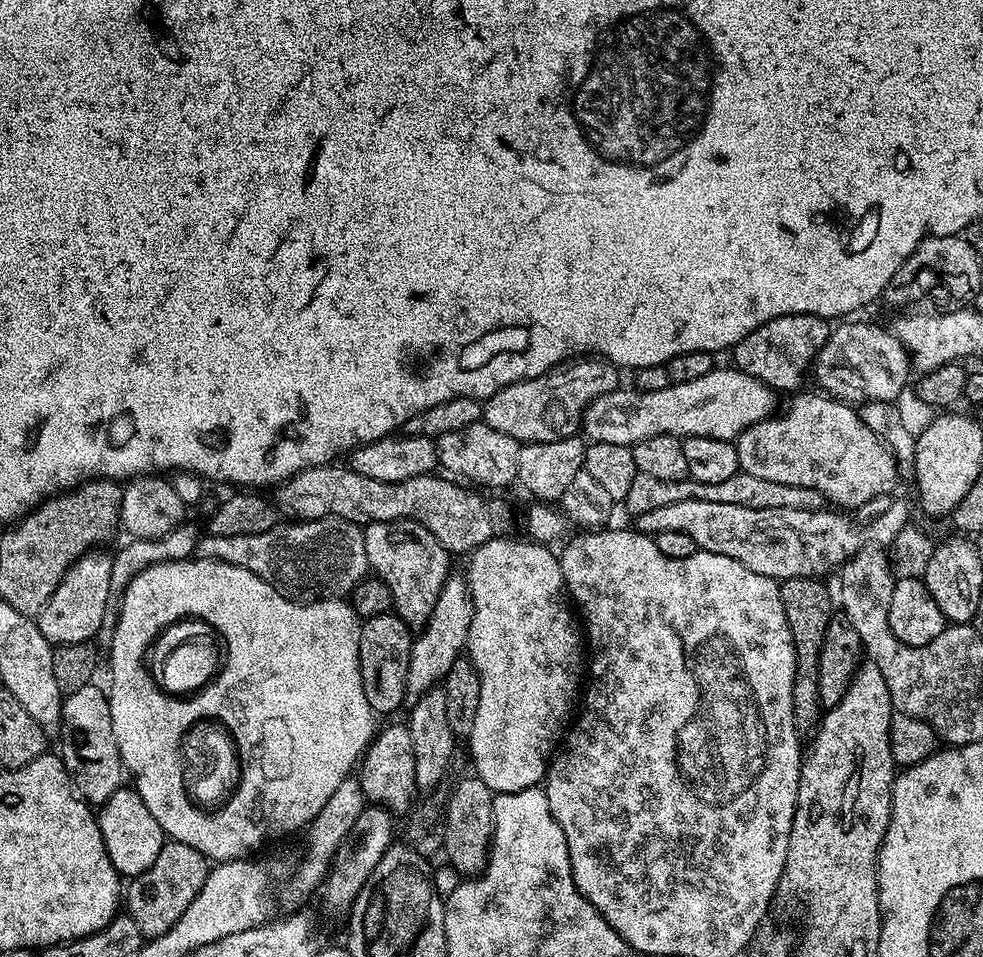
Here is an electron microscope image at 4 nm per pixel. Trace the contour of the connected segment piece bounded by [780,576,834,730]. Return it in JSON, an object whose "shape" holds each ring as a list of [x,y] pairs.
{"shape":[[[811,576],[790,578],[780,584],[782,610],[786,614],[786,622],[790,626],[790,634],[794,642],[796,655],[796,677],[792,687],[792,709],[796,715],[797,729],[815,729],[822,716],[820,695],[818,694],[818,662],[822,642],[828,635],[828,623],[834,619],[832,600],[824,589],[825,581]]]}

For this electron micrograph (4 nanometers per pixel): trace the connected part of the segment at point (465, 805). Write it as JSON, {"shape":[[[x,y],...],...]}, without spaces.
{"shape":[[[469,774],[456,784],[448,809],[442,812],[444,843],[442,852],[447,863],[451,864],[464,878],[472,878],[484,871],[488,863],[488,853],[492,847],[492,802],[494,794],[480,777]]]}

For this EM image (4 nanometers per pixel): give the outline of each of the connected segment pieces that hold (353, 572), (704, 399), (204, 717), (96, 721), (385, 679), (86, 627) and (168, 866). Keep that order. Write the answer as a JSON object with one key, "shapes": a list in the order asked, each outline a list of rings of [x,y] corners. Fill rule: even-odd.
{"shapes":[[[[337,516],[284,523],[266,530],[266,534],[201,535],[198,540],[199,559],[218,560],[236,569],[250,570],[274,586],[278,594],[287,600],[296,600],[298,604],[312,604],[315,600],[344,600],[364,583],[370,569],[361,525]]],[[[735,366],[715,367],[710,374],[696,378],[694,382],[672,384],[668,388],[656,388],[653,392],[635,392],[632,388],[621,386],[610,394],[600,396],[582,417],[582,432],[591,443],[613,444],[614,446],[635,446],[651,436],[702,436],[719,440],[735,441],[737,436],[750,426],[768,419],[777,411],[777,393],[767,388],[760,380],[750,378],[750,374],[740,372]]],[[[197,714],[196,720],[186,722],[184,732],[176,739],[176,768],[180,768],[180,788],[184,788],[184,800],[188,807],[198,813],[220,811],[238,802],[242,790],[246,787],[246,750],[236,732],[233,732],[229,720],[216,717],[215,714]]],[[[95,683],[87,684],[82,686],[82,690],[74,690],[63,697],[58,733],[58,741],[64,747],[62,759],[70,773],[71,783],[80,799],[92,806],[105,804],[126,780],[118,742],[114,742],[108,698],[103,687],[96,687]]],[[[388,613],[382,616],[369,616],[363,621],[360,629],[360,673],[362,674],[362,690],[366,694],[366,702],[370,702],[373,713],[396,712],[400,708],[400,703],[406,700],[413,643],[413,629],[408,627],[401,616]]],[[[90,550],[70,566],[60,580],[58,590],[46,602],[41,610],[38,623],[42,634],[49,644],[87,644],[95,641],[104,619],[108,616],[108,599],[114,596],[112,591],[112,561],[111,555],[100,552],[104,550]]],[[[168,840],[154,858],[152,865],[140,876],[131,877],[126,888],[126,910],[142,930],[146,938],[166,934],[186,914],[186,908],[202,890],[210,871],[210,861],[194,846],[186,846],[177,840]]]]}

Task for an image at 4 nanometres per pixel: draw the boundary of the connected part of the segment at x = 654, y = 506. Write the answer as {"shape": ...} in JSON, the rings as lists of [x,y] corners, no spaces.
{"shape":[[[739,471],[734,478],[726,478],[726,482],[703,484],[691,478],[683,480],[667,480],[666,478],[650,478],[650,474],[637,472],[630,494],[623,500],[623,507],[632,511],[633,517],[650,514],[650,510],[659,510],[662,506],[670,506],[670,502],[686,502],[701,500],[702,502],[730,502],[738,506],[751,508],[789,508],[790,510],[810,510],[819,512],[826,501],[818,490],[810,490],[802,486],[786,486],[782,482],[766,482],[766,478],[754,478],[754,474]]]}

